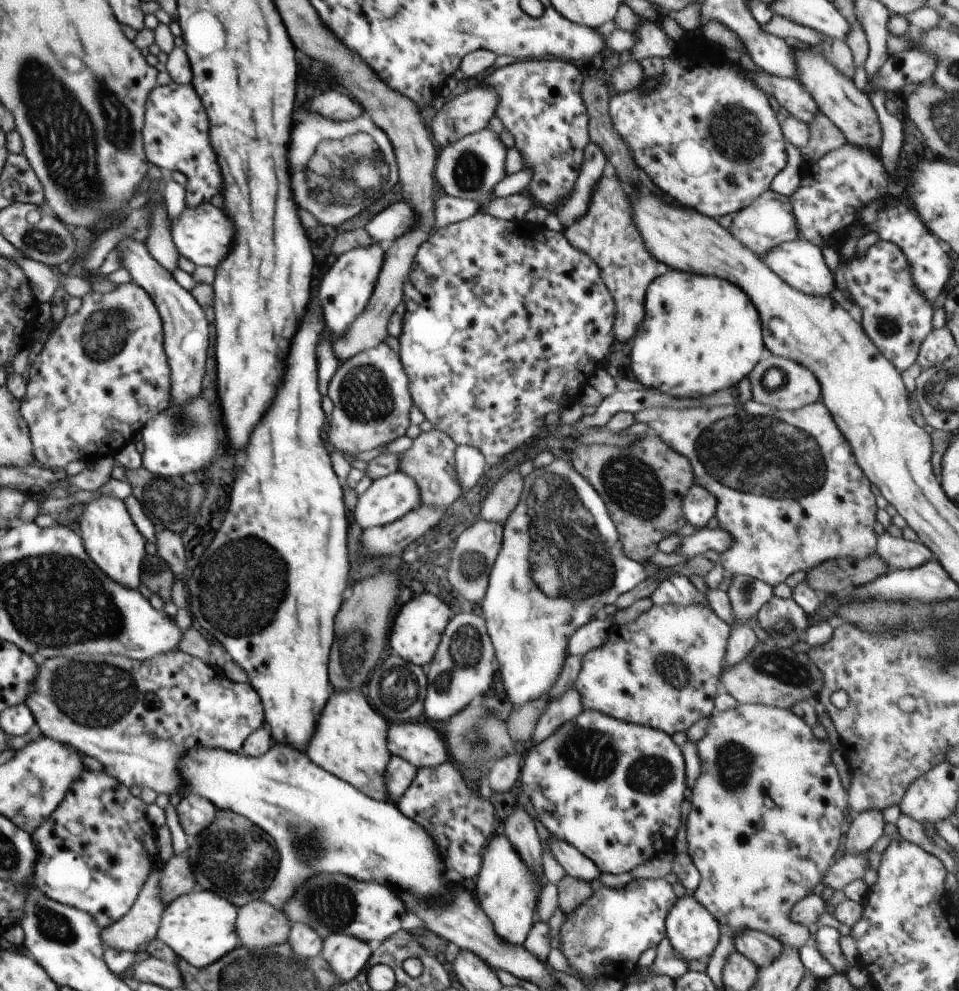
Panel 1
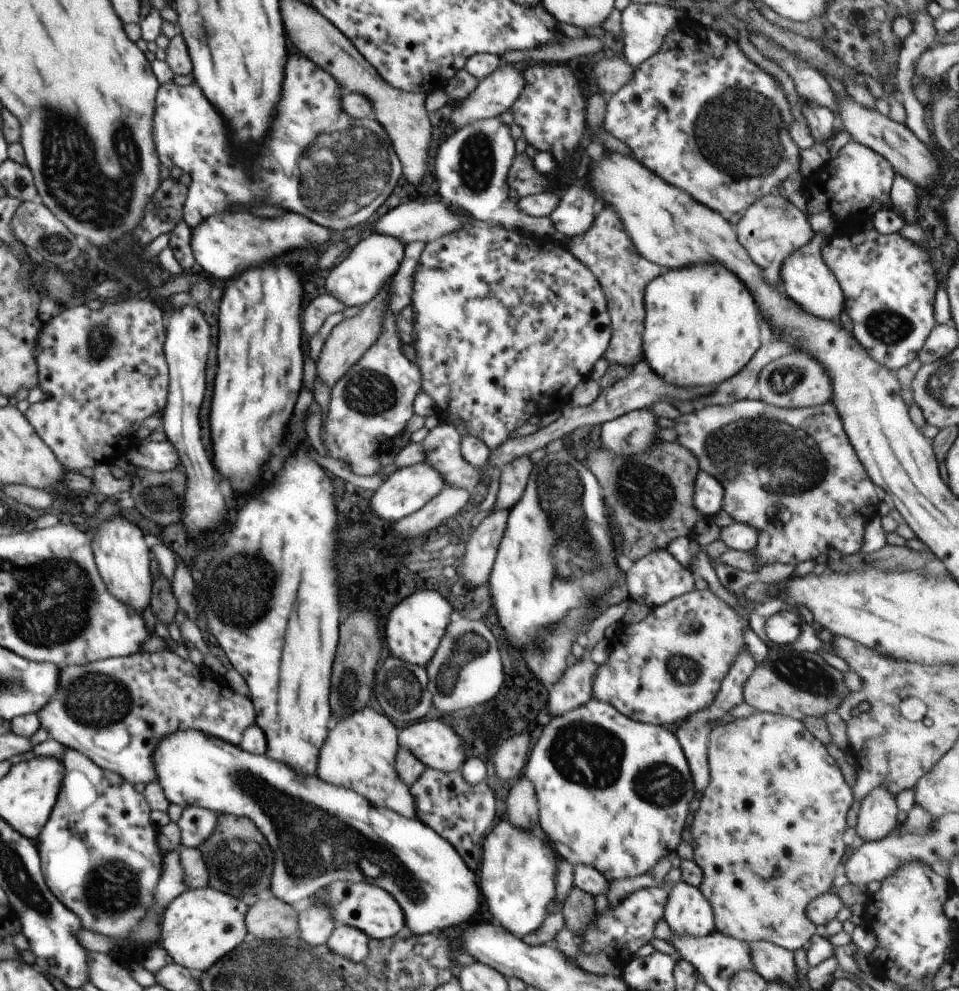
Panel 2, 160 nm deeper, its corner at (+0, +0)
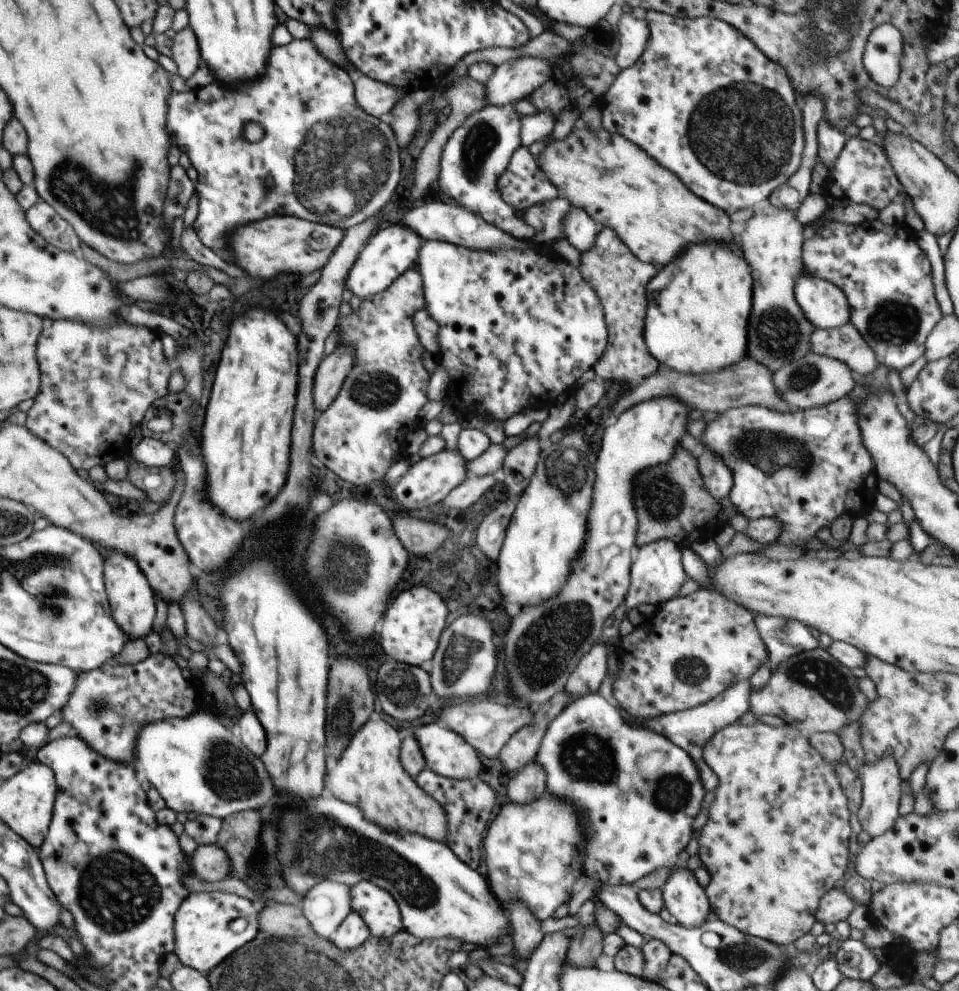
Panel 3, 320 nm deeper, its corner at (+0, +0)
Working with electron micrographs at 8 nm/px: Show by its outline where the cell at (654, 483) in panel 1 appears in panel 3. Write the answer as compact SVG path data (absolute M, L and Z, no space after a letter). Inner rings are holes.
M676 447L673 457L666 464L659 464L643 470L634 480L634 506L640 518L637 528L636 545L642 546L660 539L673 540L681 548L689 548L694 542L712 538L723 526L729 524L732 516L739 514L737 508L726 499L713 497L705 488L697 458L684 447Z

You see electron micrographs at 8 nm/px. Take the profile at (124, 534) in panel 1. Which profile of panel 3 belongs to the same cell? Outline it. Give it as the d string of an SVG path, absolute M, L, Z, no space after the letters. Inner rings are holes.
M112 551L112 555L108 559L104 559L103 565L105 591L111 606L112 618L126 635L127 642L137 638L144 640L153 630L152 622L154 622L156 614L155 592L148 584L148 579L142 574L133 558L118 551Z

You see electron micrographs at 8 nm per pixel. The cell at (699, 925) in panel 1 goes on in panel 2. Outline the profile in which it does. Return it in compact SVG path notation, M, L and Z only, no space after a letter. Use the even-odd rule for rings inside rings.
M681 880L668 891L663 918L672 932L698 937L716 929L712 907L699 887Z

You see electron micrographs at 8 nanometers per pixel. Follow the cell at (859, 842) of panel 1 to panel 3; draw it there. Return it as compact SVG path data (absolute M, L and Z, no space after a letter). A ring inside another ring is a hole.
M886 753L873 763L864 763L856 773L860 776L863 786L863 799L858 812L861 826L872 837L881 835L892 829L899 817L898 806L900 806L900 793L904 789L904 780L900 776L898 763L895 756Z

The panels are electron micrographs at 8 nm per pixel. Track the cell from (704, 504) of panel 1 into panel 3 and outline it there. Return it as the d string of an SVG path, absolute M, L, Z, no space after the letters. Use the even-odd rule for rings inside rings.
M704 446L697 465L706 490L717 499L727 499L733 488L733 472L726 463L712 449Z

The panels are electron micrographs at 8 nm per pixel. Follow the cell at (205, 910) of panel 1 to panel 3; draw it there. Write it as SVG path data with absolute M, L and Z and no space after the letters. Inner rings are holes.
M224 891L195 892L180 905L174 917L175 947L173 952L180 963L192 967L202 974L214 970L220 962L230 954L256 938L259 932L259 910L241 896L225 893ZM244 918L248 925L242 932L234 932L230 928L232 920Z

